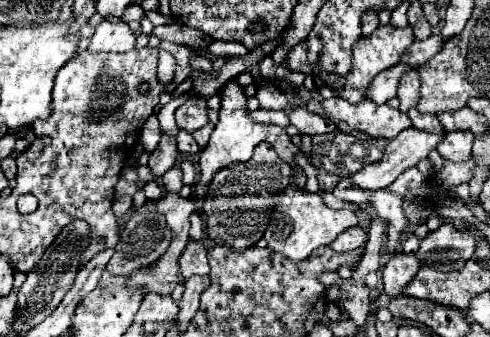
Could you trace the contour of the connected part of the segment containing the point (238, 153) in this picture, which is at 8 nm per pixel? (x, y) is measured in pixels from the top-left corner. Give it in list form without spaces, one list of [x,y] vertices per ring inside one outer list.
[[[228,81],[222,91],[220,91],[220,99],[222,99],[222,107],[220,107],[220,119],[216,123],[216,129],[208,141],[208,145],[202,149],[200,153],[200,161],[198,161],[198,169],[200,169],[200,181],[192,193],[192,197],[204,197],[206,191],[208,191],[208,183],[212,179],[212,175],[222,169],[222,167],[228,167],[236,161],[248,161],[250,155],[252,155],[252,149],[262,143],[262,141],[268,141],[280,155],[282,161],[290,163],[294,167],[294,177],[292,177],[292,185],[296,187],[304,187],[306,185],[306,177],[302,173],[302,169],[294,163],[292,155],[298,151],[296,145],[292,145],[288,133],[278,127],[278,125],[260,125],[260,123],[254,123],[250,121],[248,113],[246,113],[246,95],[244,95],[244,89],[236,83],[236,81]]]

